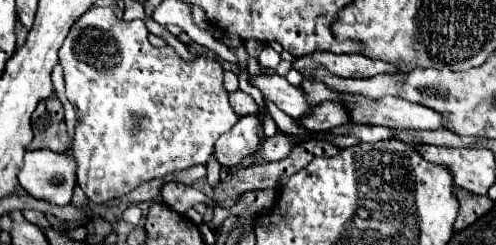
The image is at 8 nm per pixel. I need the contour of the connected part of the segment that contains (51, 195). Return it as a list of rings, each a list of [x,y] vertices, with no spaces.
[[[25,152],[19,184],[33,196],[57,206],[67,206],[77,180],[77,162],[65,152]]]

